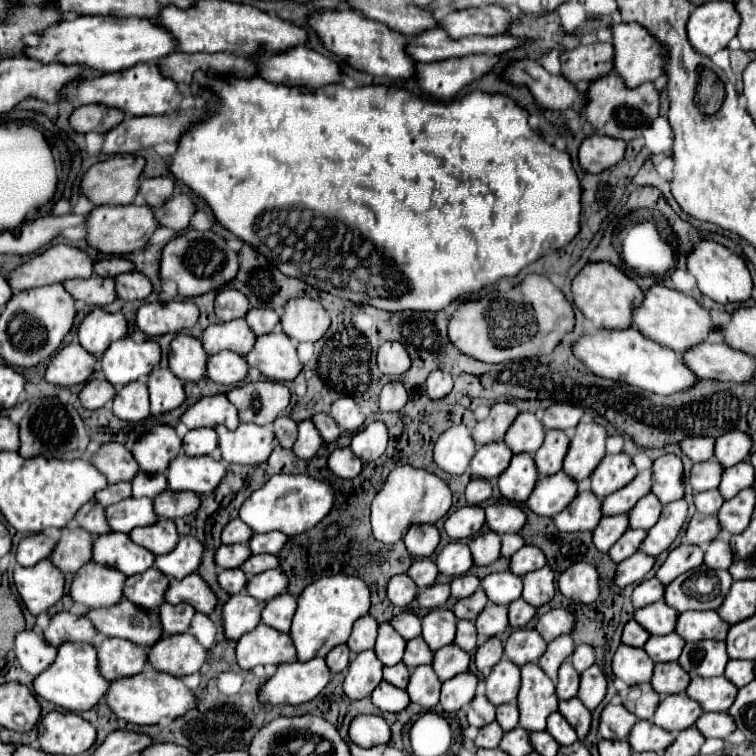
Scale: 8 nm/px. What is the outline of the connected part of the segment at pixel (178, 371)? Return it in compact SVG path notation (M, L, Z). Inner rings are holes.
M178 333L168 351L168 367L182 381L198 381L206 375L206 351L202 343L186 333Z

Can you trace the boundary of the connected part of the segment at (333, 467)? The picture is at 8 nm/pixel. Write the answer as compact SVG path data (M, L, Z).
M336 447L328 455L328 469L344 479L352 479L360 473L362 461L350 451L350 447Z

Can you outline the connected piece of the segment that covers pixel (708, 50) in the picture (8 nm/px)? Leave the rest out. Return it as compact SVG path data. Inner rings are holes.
M710 1L694 9L688 19L688 41L700 55L712 57L716 51L726 49L740 25L734 3Z

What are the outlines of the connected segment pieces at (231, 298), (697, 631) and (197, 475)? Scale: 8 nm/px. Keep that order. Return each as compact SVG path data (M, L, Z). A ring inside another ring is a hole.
M222 289L216 295L214 311L220 321L232 321L232 319L244 317L248 311L248 299L236 289Z
M686 611L678 615L678 627L674 629L674 633L682 635L684 641L724 641L728 627L730 625L724 623L716 611Z
M182 453L170 461L166 479L172 491L194 491L200 495L208 495L216 489L224 473L226 467L208 455L190 457Z

